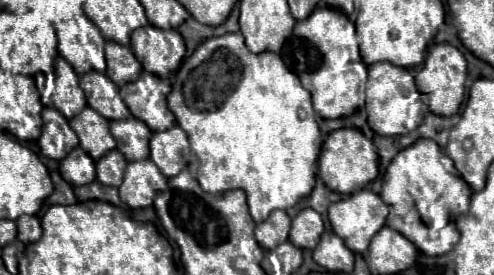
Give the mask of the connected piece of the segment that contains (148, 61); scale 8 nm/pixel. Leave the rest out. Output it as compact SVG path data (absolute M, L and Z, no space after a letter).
M152 24L132 34L130 46L142 68L160 78L176 72L186 54L186 46L178 30L162 30Z

